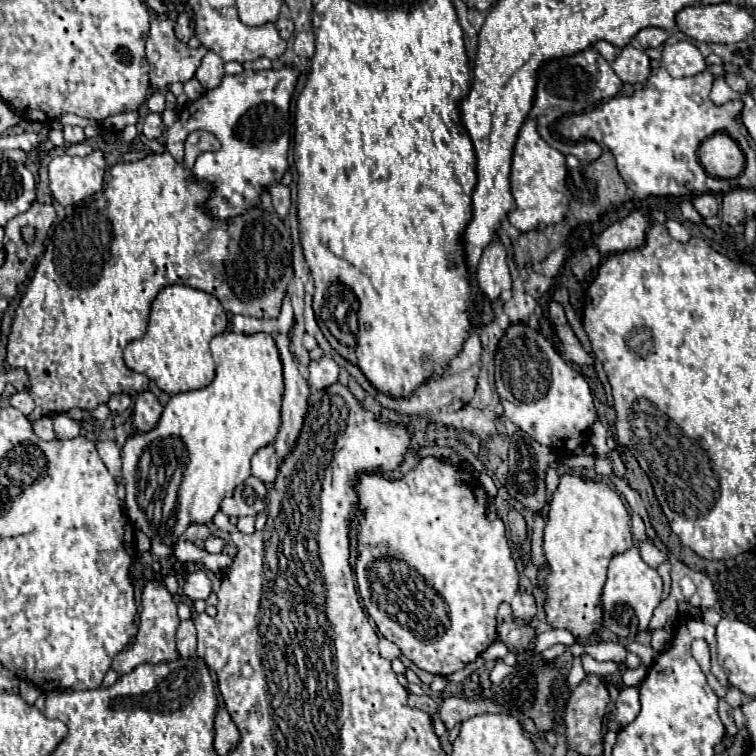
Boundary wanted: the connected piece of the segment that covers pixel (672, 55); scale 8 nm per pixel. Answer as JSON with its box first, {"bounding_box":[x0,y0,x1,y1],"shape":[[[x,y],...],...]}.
{"bounding_box":[661,41,707,77],"shape":[[[677,41],[675,45],[665,45],[663,47],[663,57],[661,65],[667,69],[669,75],[673,77],[687,77],[687,75],[697,75],[707,69],[705,57],[701,51],[689,43],[689,41]]]}

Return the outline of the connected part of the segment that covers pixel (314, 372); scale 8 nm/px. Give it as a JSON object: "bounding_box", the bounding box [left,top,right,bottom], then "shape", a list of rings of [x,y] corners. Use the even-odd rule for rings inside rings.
{"bounding_box":[307,357,339,389],"shape":[[[321,357],[319,361],[309,363],[307,381],[313,389],[325,389],[325,387],[337,383],[337,375],[339,375],[339,365],[329,357]]]}

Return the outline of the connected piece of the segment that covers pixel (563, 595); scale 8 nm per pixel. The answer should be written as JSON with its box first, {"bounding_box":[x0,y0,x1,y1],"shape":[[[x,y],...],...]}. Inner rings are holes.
{"bounding_box":[543,473,633,641],"shape":[[[565,473],[549,503],[543,551],[549,565],[547,621],[557,629],[569,629],[579,641],[587,641],[603,619],[599,597],[607,577],[607,563],[615,553],[633,545],[631,517],[625,501],[607,483]]]}

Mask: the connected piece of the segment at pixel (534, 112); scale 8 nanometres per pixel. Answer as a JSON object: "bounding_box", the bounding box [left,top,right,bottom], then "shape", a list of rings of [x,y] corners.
{"bounding_box":[529,47,621,163],"shape":[[[587,47],[579,53],[573,55],[565,55],[565,57],[557,57],[557,59],[549,59],[541,73],[537,73],[537,87],[535,87],[535,99],[533,99],[533,107],[529,111],[529,117],[533,121],[537,121],[537,131],[539,135],[557,151],[561,151],[563,155],[575,155],[579,161],[583,163],[591,163],[601,155],[601,147],[597,143],[567,143],[563,139],[551,139],[551,123],[559,121],[565,115],[573,115],[573,113],[583,113],[591,107],[595,107],[597,103],[611,99],[617,95],[617,91],[621,89],[621,79],[615,75],[615,71],[611,69],[611,65],[597,53],[595,47]]]}

